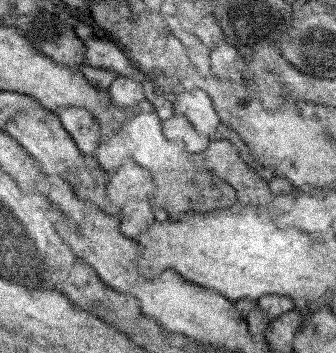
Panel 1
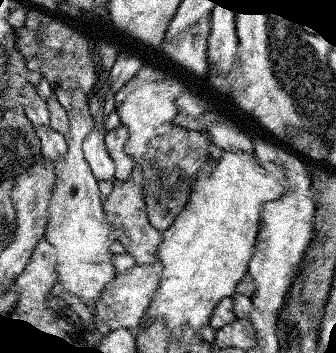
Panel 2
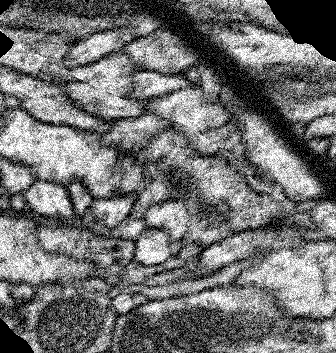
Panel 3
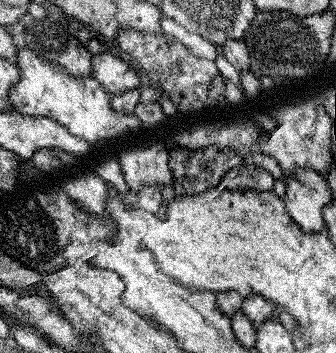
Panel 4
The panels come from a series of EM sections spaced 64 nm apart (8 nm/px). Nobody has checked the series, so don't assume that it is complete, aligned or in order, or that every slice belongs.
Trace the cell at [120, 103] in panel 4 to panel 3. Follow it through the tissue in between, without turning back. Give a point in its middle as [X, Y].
[82, 198]

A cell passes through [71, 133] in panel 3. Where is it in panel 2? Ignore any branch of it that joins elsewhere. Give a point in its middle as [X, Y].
[143, 4]

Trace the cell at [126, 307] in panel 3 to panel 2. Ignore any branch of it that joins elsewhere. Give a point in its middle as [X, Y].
[37, 111]

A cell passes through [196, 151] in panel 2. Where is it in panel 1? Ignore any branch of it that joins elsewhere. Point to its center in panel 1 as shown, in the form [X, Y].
[179, 193]

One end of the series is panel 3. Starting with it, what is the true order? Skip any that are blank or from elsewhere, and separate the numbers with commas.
3, 4, 1, 2

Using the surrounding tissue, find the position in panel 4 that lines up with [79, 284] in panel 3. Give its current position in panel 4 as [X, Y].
[183, 33]

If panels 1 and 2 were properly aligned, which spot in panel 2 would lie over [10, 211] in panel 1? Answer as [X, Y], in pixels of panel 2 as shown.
[274, 73]

